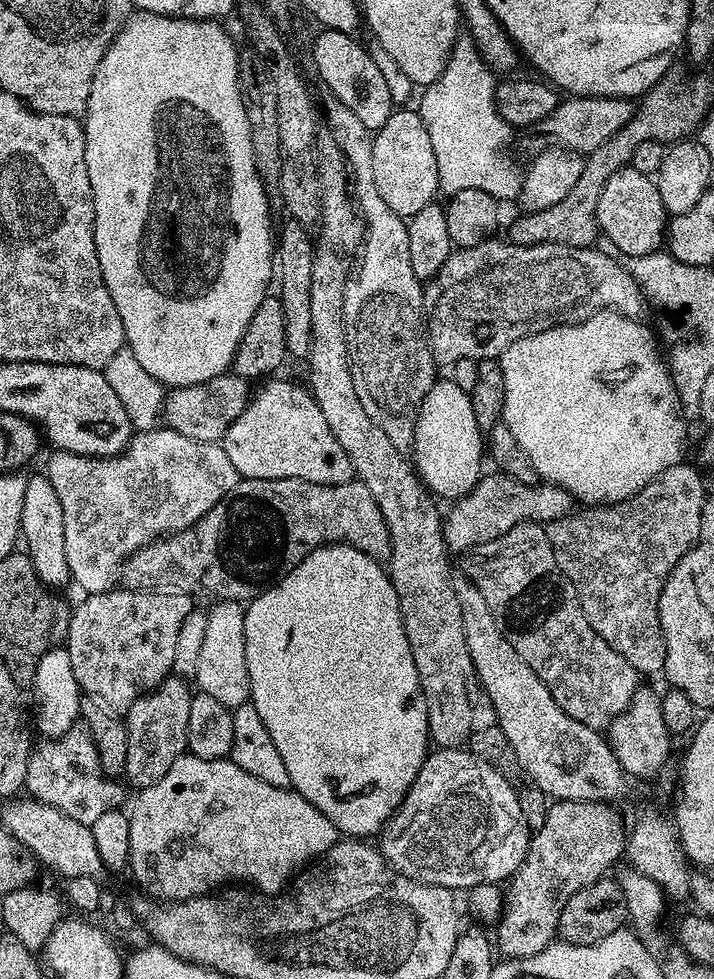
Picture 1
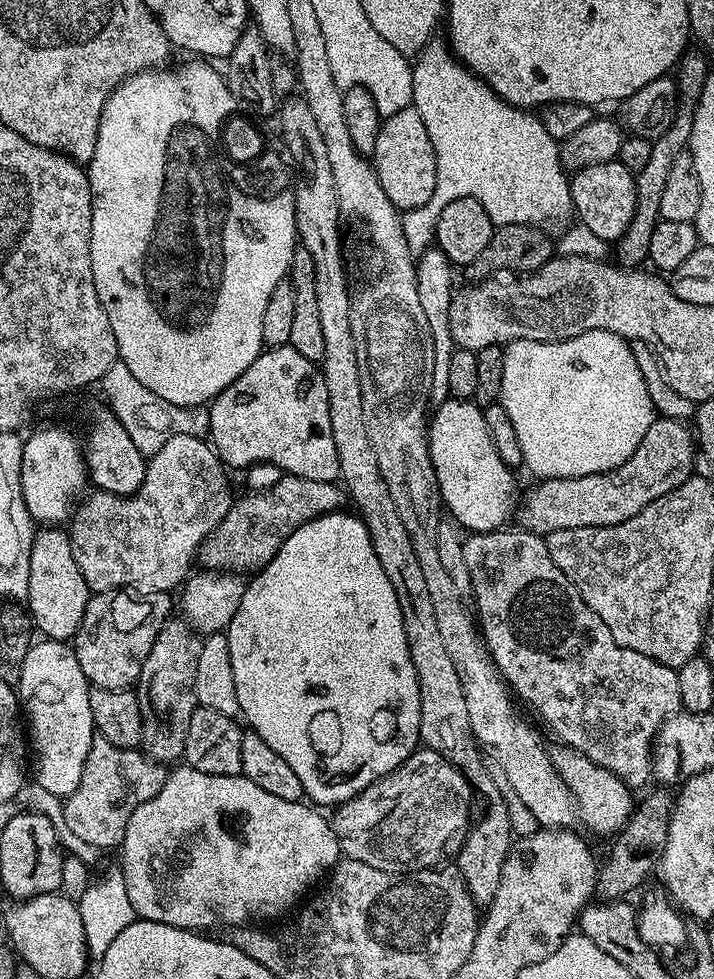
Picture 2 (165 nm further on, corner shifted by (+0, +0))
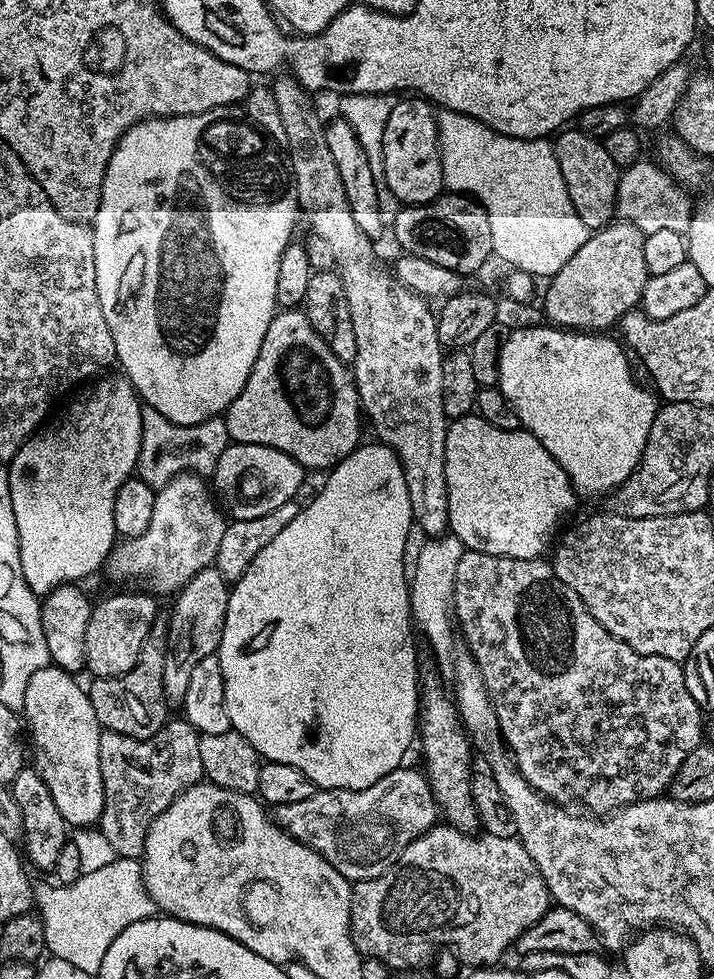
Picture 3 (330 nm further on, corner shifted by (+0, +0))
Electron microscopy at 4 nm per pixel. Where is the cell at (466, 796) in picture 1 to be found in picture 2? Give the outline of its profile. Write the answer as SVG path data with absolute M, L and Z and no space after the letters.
M421 747L412 753L411 758L405 764L399 764L395 770L388 776L383 776L380 780L374 781L370 786L366 786L366 790L362 790L354 798L350 798L345 804L339 805L335 809L336 813L331 813L332 829L340 843L341 853L347 859L357 860L358 862L366 862L366 866L374 866L374 870L382 870L383 872L394 872L397 874L415 874L418 872L426 872L433 868L441 867L447 858L455 857L460 851L460 847L464 845L464 839L470 827L470 821L473 819L472 812L472 796L474 800L474 789L469 784L466 777L460 773L442 754L438 754L433 748Z

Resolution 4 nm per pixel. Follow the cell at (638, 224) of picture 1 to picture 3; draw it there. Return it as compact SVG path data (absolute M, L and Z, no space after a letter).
M579 130L568 131L561 131L555 137L554 147L562 178L566 182L566 190L570 194L570 202L574 202L578 218L586 222L589 230L606 228L613 223L616 216L616 195L621 169L616 166L597 137L588 136Z

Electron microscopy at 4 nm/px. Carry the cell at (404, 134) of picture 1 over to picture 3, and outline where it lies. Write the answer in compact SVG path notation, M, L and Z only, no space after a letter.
M400 98L386 121L382 139L385 178L401 205L428 204L445 191L436 118L437 113L429 101L423 98Z

